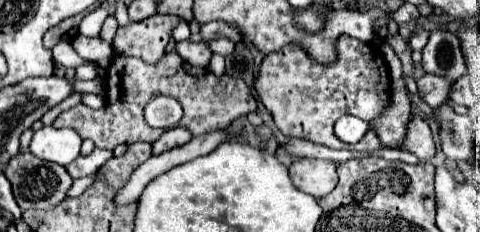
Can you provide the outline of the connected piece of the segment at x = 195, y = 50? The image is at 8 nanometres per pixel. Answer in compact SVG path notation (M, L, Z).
M180 41L176 43L176 53L180 57L184 57L186 61L190 61L192 65L204 65L208 67L208 61L212 57L212 51L208 49L208 45L204 41L200 43L192 43L192 41Z

